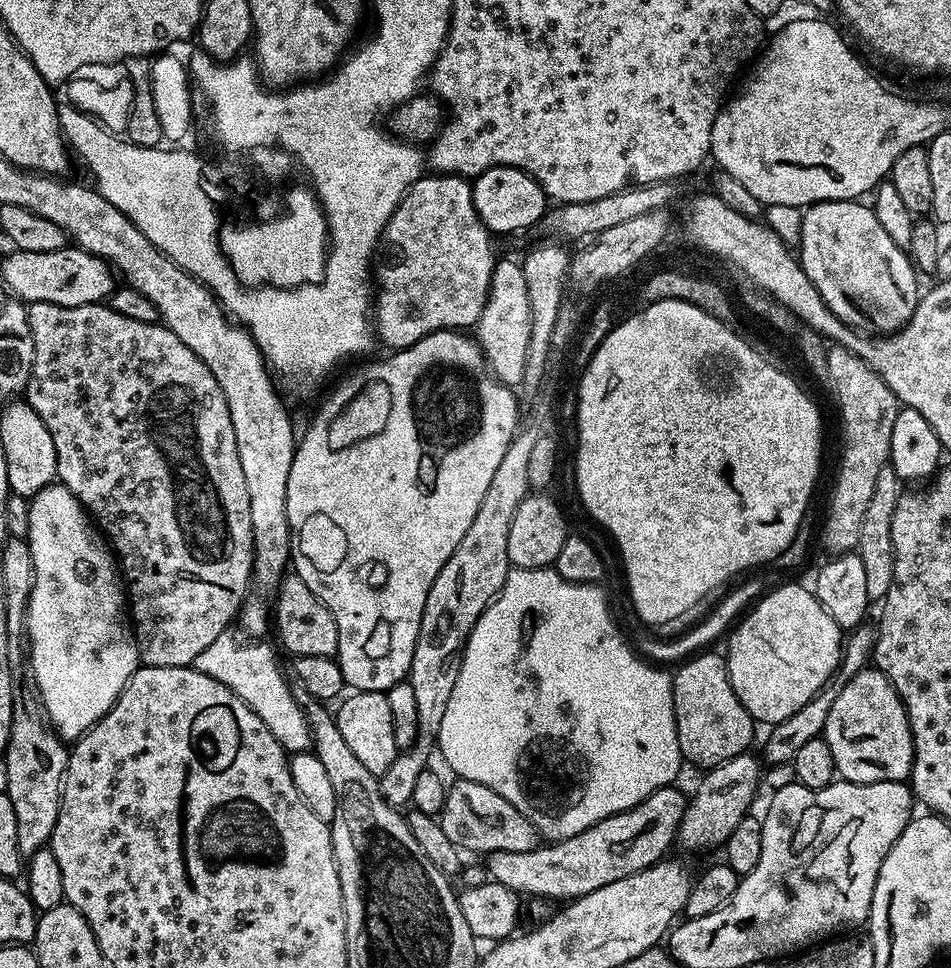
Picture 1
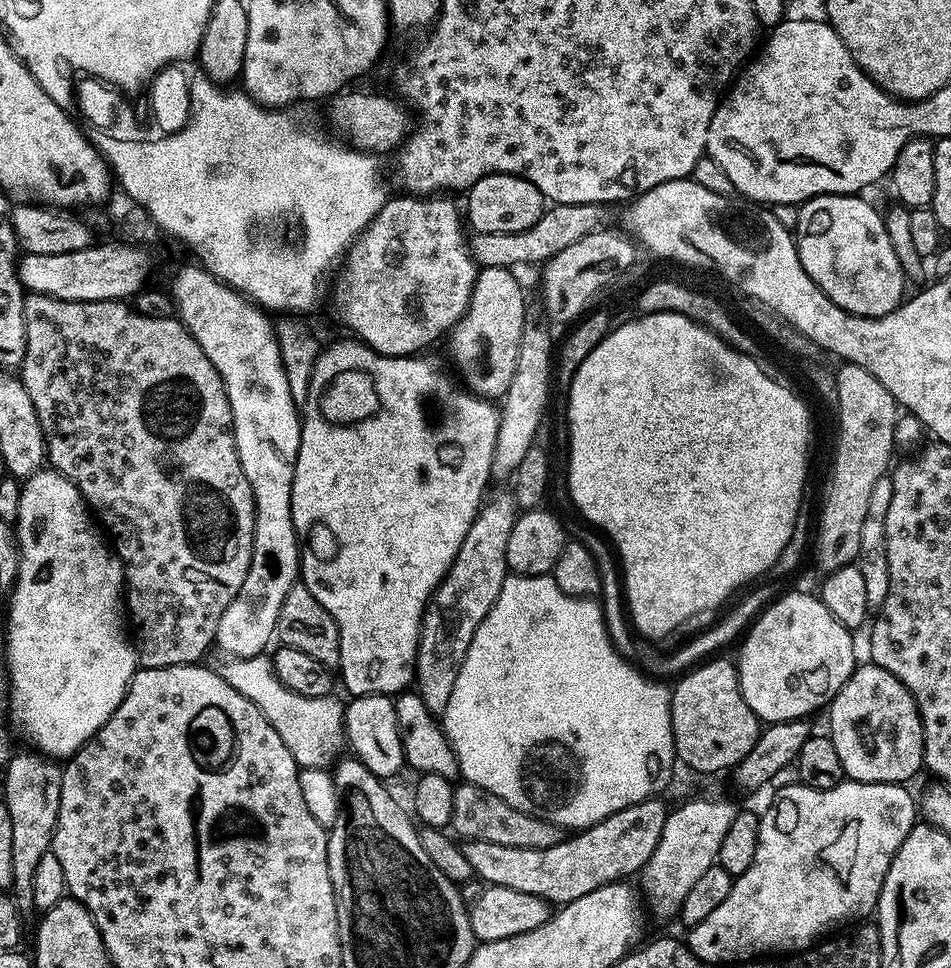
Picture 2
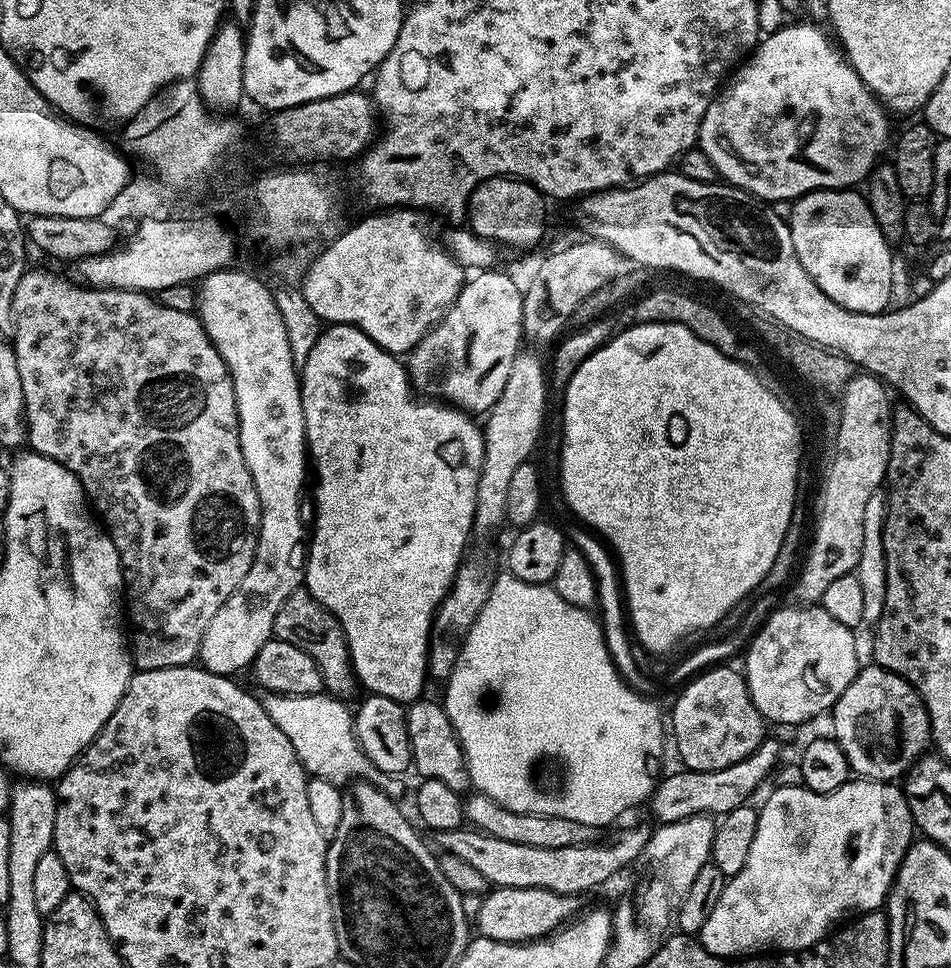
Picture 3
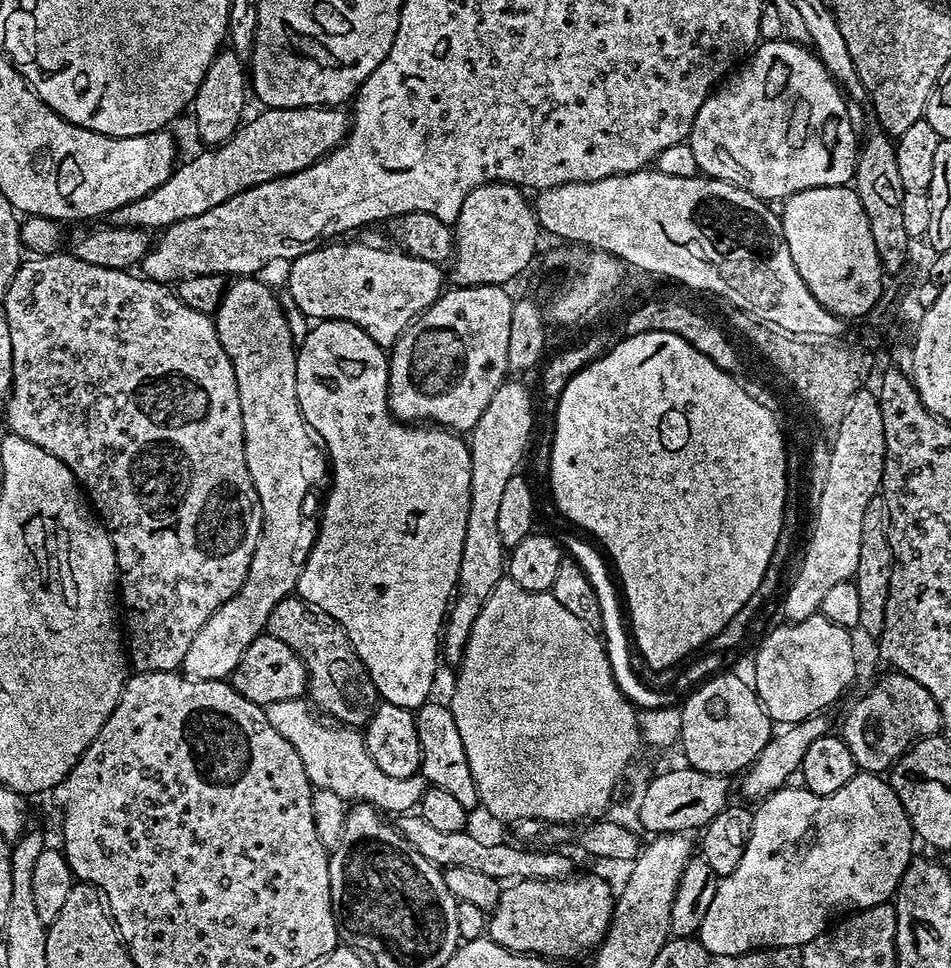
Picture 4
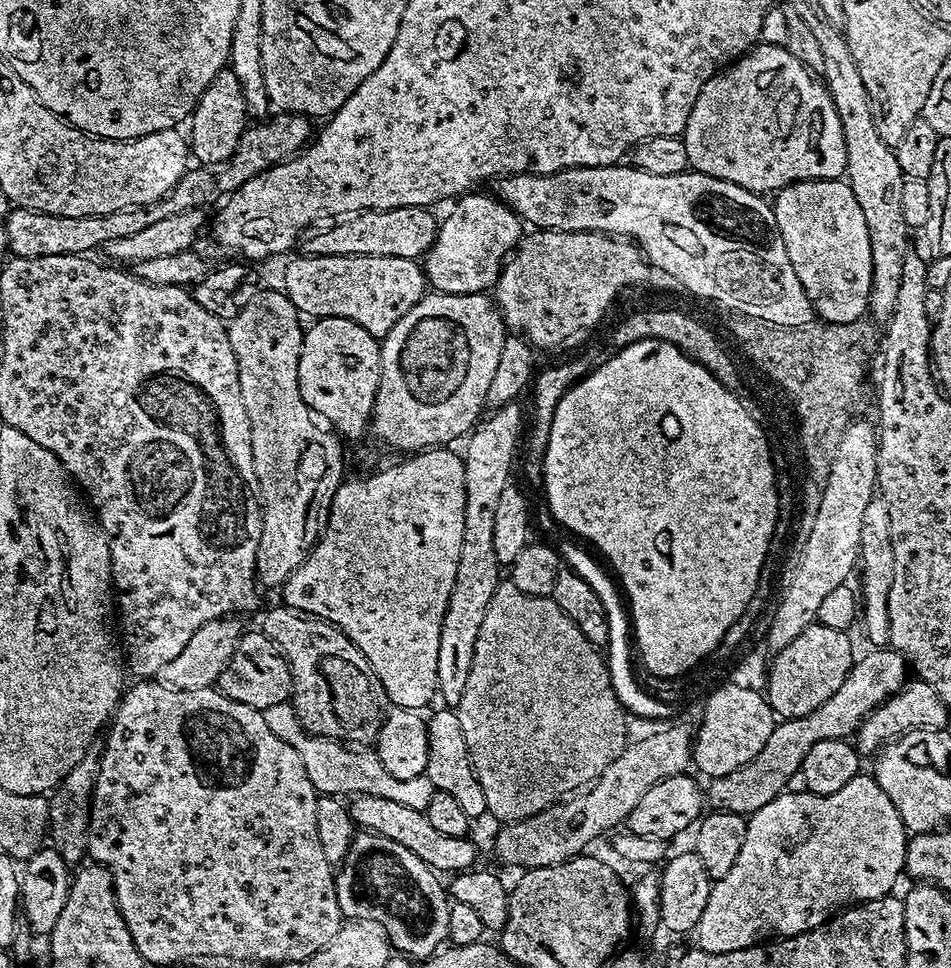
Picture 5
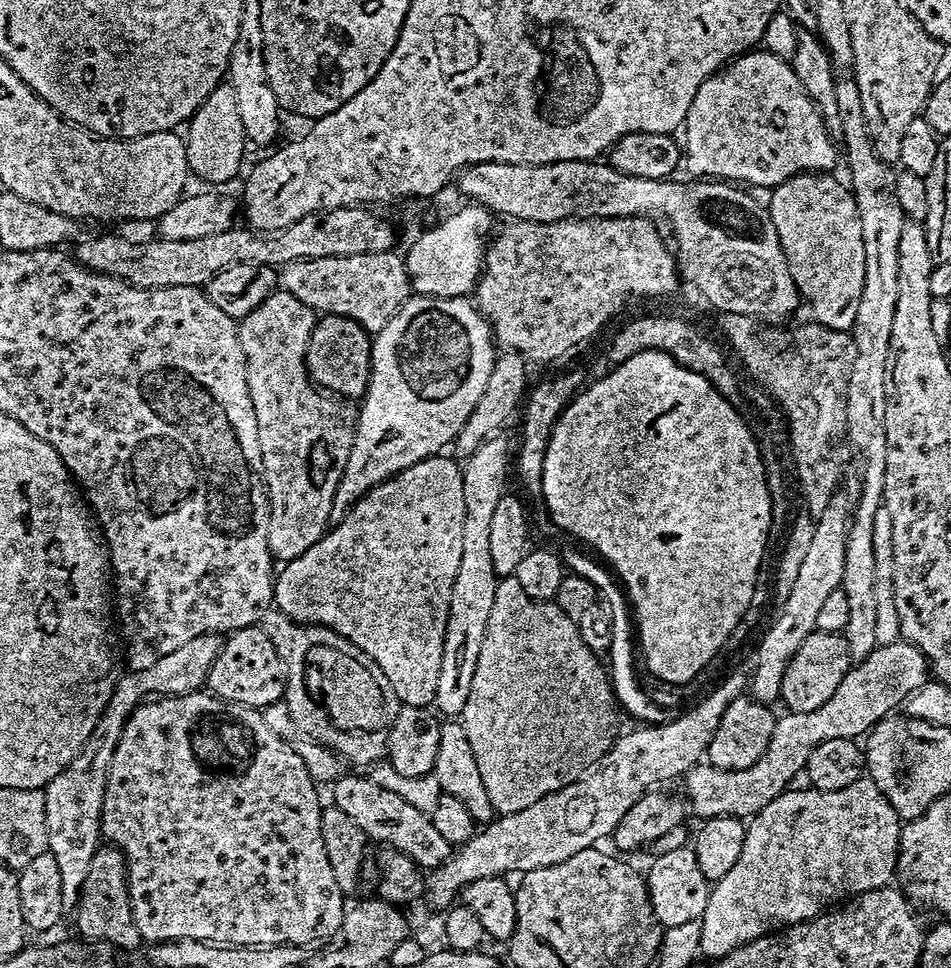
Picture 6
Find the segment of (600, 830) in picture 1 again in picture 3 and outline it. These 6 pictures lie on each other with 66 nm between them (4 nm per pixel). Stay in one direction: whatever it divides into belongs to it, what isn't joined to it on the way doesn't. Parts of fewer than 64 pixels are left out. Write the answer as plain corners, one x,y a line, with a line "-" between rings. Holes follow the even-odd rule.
472,826
435,833
435,847
441,853
449,852
462,858
479,870
489,885
497,888
541,888
559,896
576,896
588,892
616,876
627,864
635,865
646,846
649,833
640,828
624,828
613,840
590,845
565,846
561,849
542,849
537,846
519,845
489,836

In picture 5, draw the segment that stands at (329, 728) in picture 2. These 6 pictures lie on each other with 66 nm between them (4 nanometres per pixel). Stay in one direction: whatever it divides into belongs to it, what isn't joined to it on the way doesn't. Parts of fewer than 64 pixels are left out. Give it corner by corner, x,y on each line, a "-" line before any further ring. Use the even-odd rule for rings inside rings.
291,703
270,706
263,709
263,713
266,726
270,726
272,733
278,734
282,742
298,750
306,766
306,774
312,785
316,787
317,793
337,798
351,798
365,792
376,798
388,798
390,802
398,802
401,806
410,806
410,810
427,813
430,798
434,798
437,791
434,782
430,782
426,774
418,778
394,778
394,774
390,774
390,770
382,766
375,751
357,750
339,740
331,740
325,736
313,736
302,726
296,709

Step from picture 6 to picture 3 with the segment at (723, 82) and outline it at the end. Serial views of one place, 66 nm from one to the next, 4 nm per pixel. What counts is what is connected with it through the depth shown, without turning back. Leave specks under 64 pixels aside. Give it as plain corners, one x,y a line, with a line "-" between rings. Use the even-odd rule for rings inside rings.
788,22
776,32
767,33
757,43
751,55
731,73
730,79
710,102
710,106
700,123
698,146
704,151
706,158
710,158
710,162
714,162
717,173
732,187
743,188
745,192
749,192
751,196
755,196
757,201
760,202
776,202
772,200
795,202
808,192
851,189
856,186
859,180
860,183
867,181
868,175
883,157
880,155
883,154
884,147
887,144
889,147
890,144
890,136
888,140
888,119
890,119
890,116
884,105
864,85
862,78
858,78
858,74
852,69
852,65
848,63
843,51
830,38
830,41
828,41
827,36
818,29
821,27
812,22
807,23
792,24
792,22

